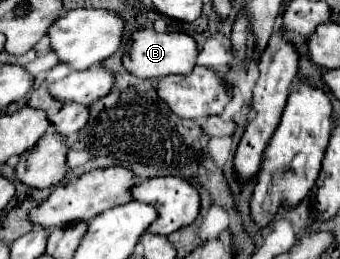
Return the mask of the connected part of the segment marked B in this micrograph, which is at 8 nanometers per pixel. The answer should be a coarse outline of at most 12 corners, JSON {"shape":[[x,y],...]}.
{"shape":[[141,27],[123,67],[139,79],[187,75],[197,59],[187,33]]}

